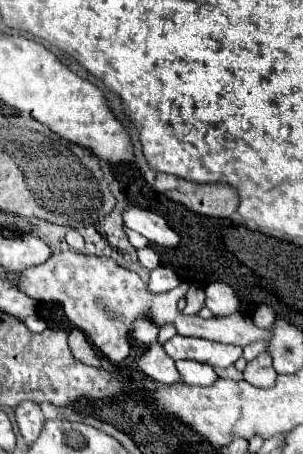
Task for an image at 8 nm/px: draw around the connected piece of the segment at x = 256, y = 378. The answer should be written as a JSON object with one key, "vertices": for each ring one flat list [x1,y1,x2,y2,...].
{"vertices":[[268,352,260,354,258,358,254,358,246,364,244,380,250,382,252,386,260,386,260,388,270,388,274,384,276,370,272,368,272,358,268,356]]}

